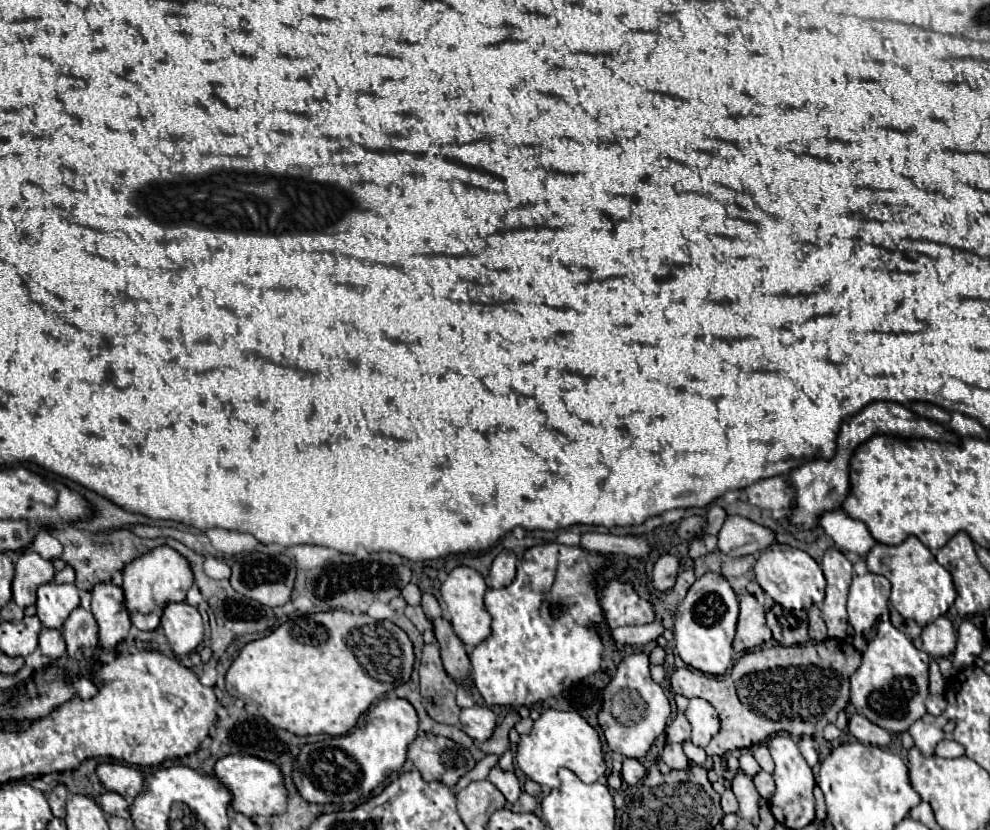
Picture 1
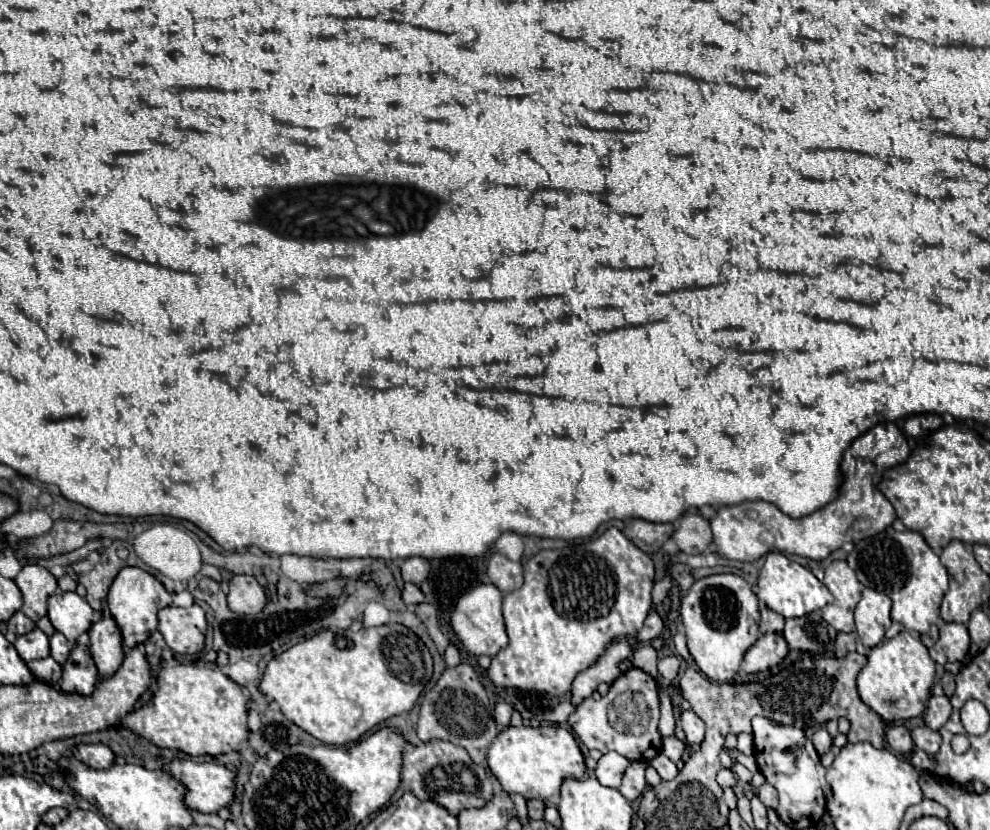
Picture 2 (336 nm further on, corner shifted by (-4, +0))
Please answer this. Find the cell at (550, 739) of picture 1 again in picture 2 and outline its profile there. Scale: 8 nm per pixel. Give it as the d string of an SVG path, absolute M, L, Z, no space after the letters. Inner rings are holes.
M509 726L501 730L489 744L487 766L509 796L521 794L525 800L547 800L557 796L563 778L583 778L585 774L583 754L573 734L563 726L547 726L547 730L531 726Z

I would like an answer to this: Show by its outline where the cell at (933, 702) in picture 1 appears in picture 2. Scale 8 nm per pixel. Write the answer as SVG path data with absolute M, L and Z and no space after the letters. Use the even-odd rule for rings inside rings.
M919 726L919 728L913 728L911 730L913 734L913 742L915 742L915 746L917 748L921 748L929 758L933 758L933 754L937 754L937 750L939 750L939 744L941 744L941 736L935 732L935 730L931 730L931 728L927 728L927 726Z

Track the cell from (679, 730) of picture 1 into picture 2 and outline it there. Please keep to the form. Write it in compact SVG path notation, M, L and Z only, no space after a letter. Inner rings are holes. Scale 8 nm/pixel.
M677 736L663 738L663 750L661 750L661 752L663 752L671 762L679 762L683 750L685 750L685 744L683 744Z

